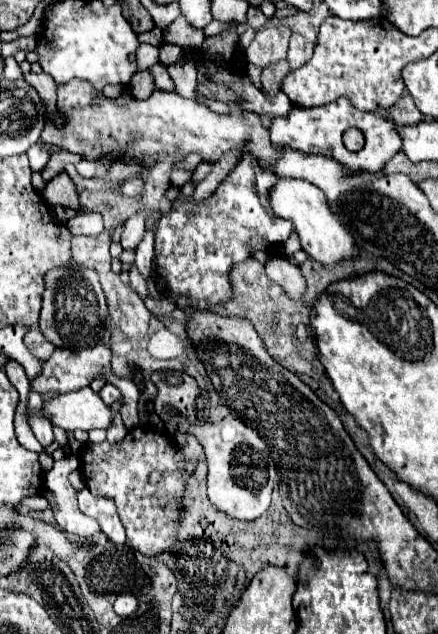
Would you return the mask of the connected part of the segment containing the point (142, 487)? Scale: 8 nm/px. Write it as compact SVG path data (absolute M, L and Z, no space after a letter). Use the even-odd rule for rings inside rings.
M136 426L128 430L122 442L86 444L80 454L80 472L86 488L94 496L112 498L116 502L118 516L126 528L126 544L130 548L144 556L156 556L172 550L186 490L186 460L172 438L150 428ZM152 472L162 474L156 484L148 482Z

